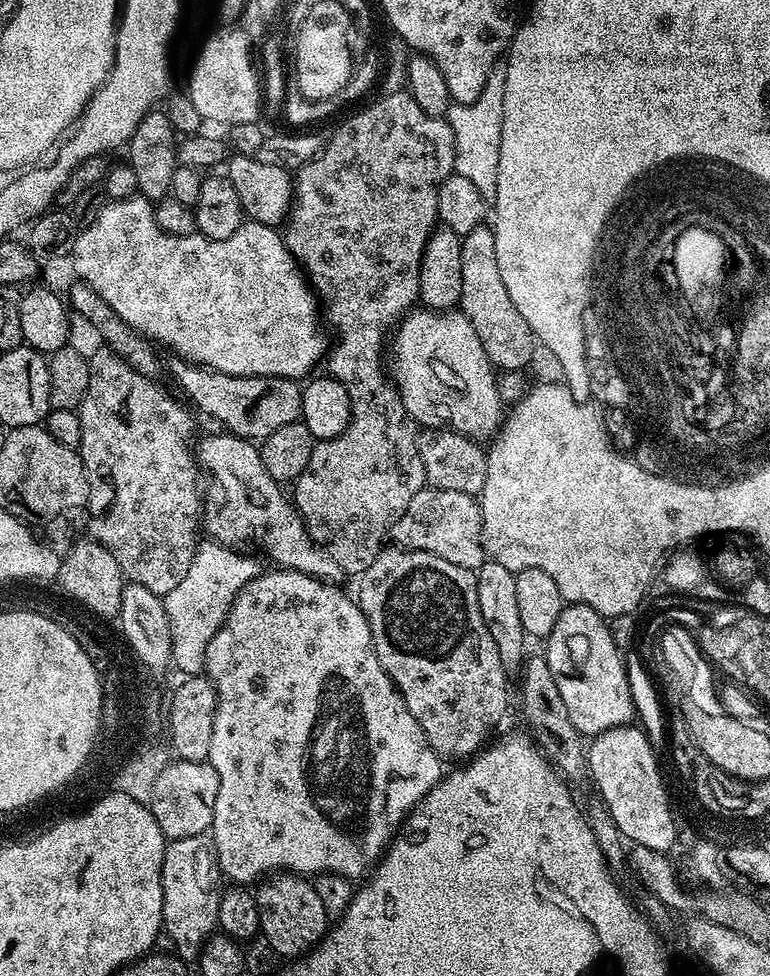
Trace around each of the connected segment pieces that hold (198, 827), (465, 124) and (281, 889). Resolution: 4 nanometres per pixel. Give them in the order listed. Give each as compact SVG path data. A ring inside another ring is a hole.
M173 759L173 764L168 764L159 769L156 781L153 784L150 807L162 834L168 840L177 840L187 836L203 836L212 827L214 818L214 798L218 798L218 770L207 762L199 760Z
M501 62L490 70L490 78L486 78L482 94L469 104L453 103L446 117L454 134L454 172L471 181L486 202L495 201L498 174L502 171L498 158L502 154L502 102L505 94L506 63Z
M280 870L269 875L260 886L260 889L255 889L254 895L260 911L260 932L267 938L269 949L275 955L277 952L280 956L288 956L284 958L305 955L330 927L328 911L322 906L322 898L318 898L315 883L311 879Z

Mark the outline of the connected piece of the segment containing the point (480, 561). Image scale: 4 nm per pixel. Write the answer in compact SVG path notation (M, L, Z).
M425 486L421 492L414 494L410 506L406 506L406 514L394 522L390 536L401 548L420 548L424 552L438 554L438 558L446 558L446 562L454 562L454 566L478 570L486 562L480 501L470 494L458 494L458 490L438 490Z

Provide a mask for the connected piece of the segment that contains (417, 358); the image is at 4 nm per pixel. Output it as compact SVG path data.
M413 310L395 329L390 344L390 376L417 425L448 428L477 442L491 441L502 427L495 374L474 326L459 310Z

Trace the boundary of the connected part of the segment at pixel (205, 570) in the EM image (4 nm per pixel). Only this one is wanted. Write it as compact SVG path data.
M211 538L205 539L197 547L190 562L190 570L186 570L182 582L178 582L178 586L174 586L174 590L163 597L172 639L171 667L177 668L180 674L199 676L204 672L206 646L210 646L210 638L214 638L214 634L224 624L242 586L246 586L262 571L261 565L256 565L255 558L255 555L217 544Z

